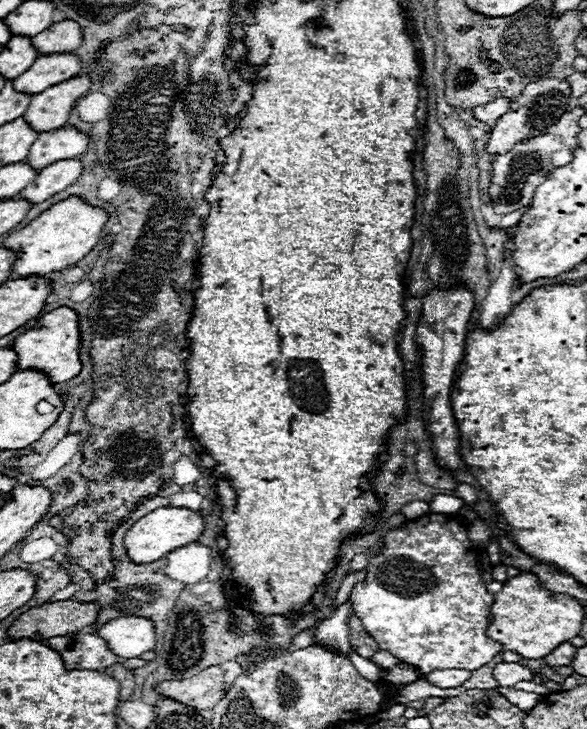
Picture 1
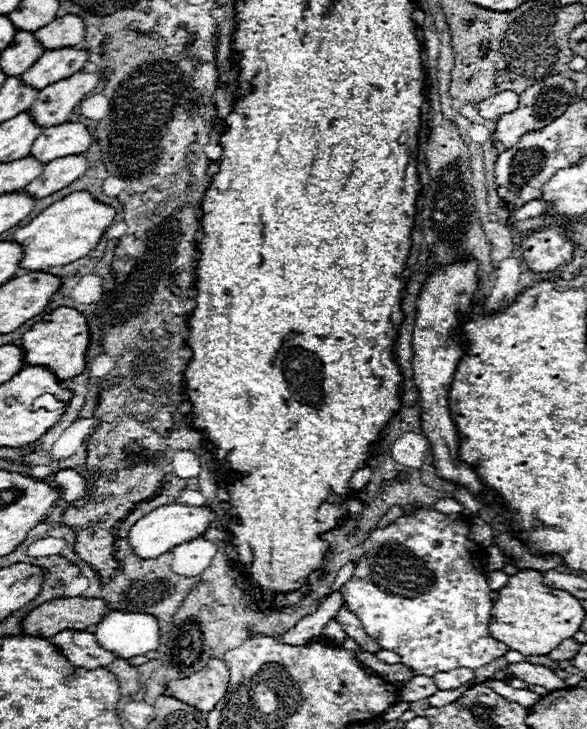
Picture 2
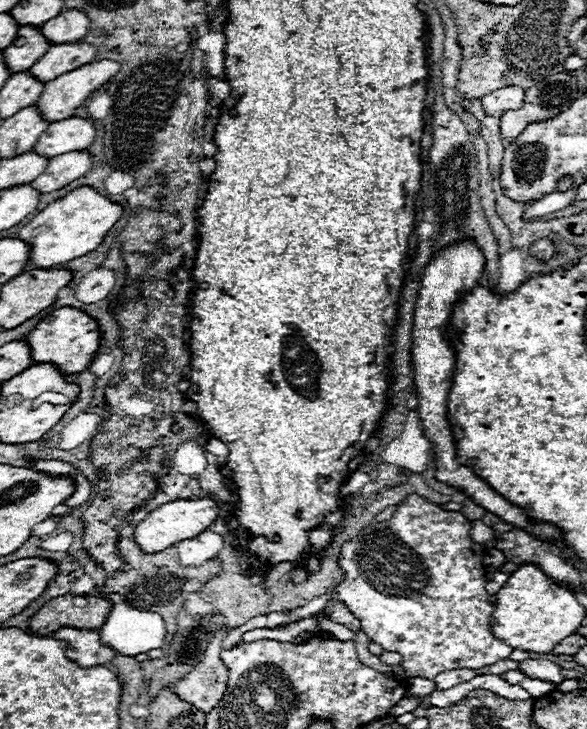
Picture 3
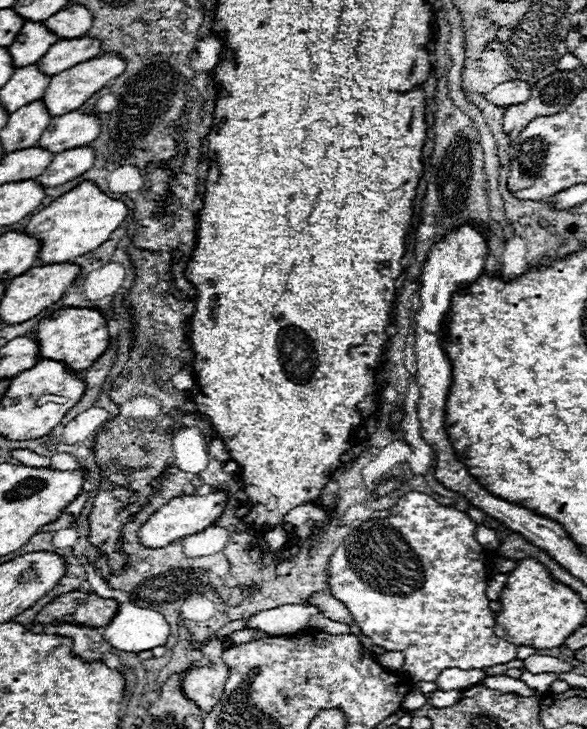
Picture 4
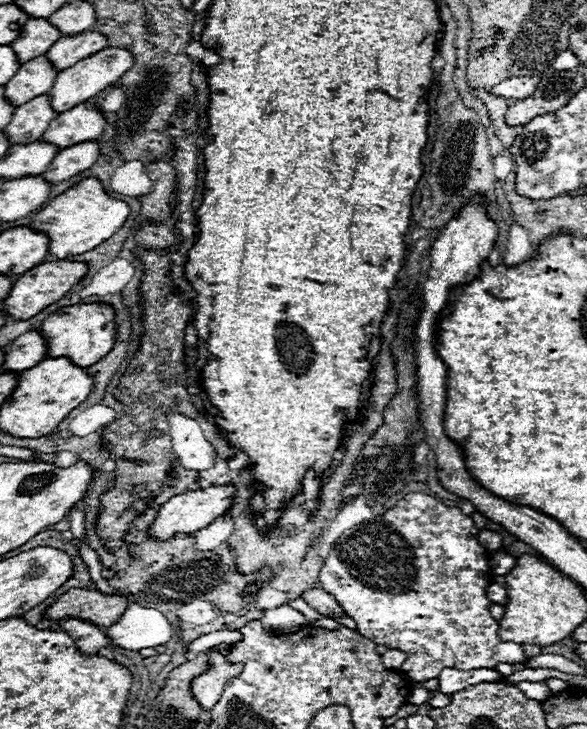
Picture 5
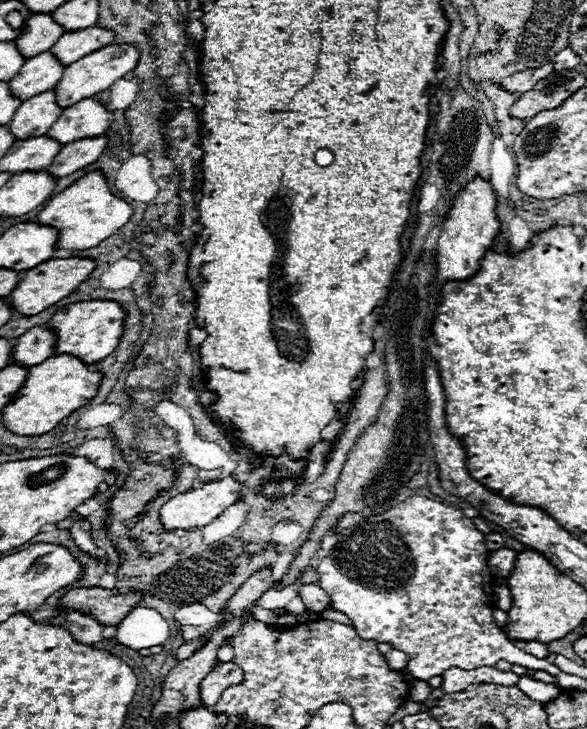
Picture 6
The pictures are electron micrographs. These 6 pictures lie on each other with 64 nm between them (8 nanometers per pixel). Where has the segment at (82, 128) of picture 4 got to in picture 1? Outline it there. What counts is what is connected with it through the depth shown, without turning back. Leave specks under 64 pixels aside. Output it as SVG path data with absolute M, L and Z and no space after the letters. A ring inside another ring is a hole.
M60 128L54 132L38 134L26 162L40 172L42 168L58 160L78 158L86 150L88 150L88 136L80 134L76 128Z

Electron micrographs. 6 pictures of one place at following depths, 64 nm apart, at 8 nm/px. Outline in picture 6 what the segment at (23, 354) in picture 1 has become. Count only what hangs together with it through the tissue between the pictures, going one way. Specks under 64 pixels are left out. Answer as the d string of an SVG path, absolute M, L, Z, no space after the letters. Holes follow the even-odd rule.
M88 300L64 306L48 322L48 328L56 332L56 354L78 356L78 360L82 360L84 364L94 364L106 358L116 350L120 342L124 316L126 314L122 312L120 304L108 300Z

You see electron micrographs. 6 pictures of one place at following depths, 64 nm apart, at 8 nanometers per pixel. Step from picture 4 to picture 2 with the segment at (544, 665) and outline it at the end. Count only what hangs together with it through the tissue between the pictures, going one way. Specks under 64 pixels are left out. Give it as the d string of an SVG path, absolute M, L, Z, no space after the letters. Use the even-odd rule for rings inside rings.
M516 662L516 664L510 664L508 668L502 668L494 674L496 680L506 680L506 676L514 676L514 678L520 678L528 684L538 684L538 686L544 686L548 690L562 690L564 688L564 680L560 680L550 668L544 668L544 666L532 666L530 662Z

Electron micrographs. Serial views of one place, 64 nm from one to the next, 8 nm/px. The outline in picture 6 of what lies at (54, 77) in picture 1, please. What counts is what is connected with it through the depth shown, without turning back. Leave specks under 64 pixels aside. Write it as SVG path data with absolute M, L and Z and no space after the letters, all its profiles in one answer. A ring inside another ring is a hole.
M94 26L78 32L66 32L64 36L58 38L58 42L50 48L50 52L56 56L56 60L62 66L66 66L66 64L74 64L76 60L88 56L98 48L112 44L112 40L114 40L114 32Z

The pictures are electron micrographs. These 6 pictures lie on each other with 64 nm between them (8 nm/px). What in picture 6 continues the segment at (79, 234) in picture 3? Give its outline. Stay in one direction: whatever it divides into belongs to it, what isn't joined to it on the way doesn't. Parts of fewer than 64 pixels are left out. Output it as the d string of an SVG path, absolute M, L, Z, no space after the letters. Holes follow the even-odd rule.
M90 172L78 182L74 182L70 188L54 196L46 208L36 216L38 224L42 226L52 226L58 230L58 240L56 248L64 250L88 250L98 246L102 240L112 236L118 228L122 228L130 216L132 216L132 206L120 198L116 198L102 172Z

